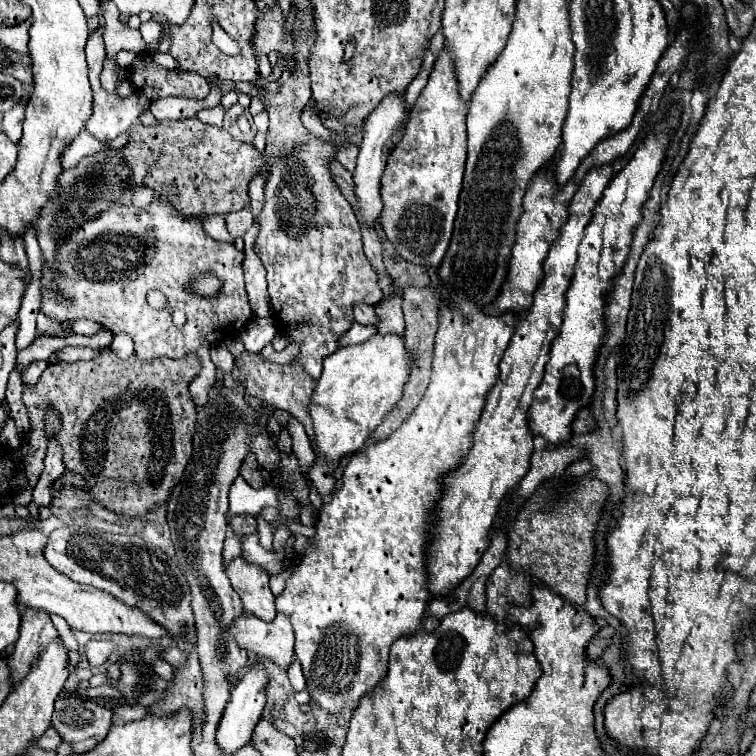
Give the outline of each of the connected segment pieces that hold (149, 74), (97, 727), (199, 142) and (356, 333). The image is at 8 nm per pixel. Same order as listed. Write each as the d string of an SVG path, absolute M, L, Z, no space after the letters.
M152 54L136 56L136 60L128 66L128 80L132 82L134 90L144 92L148 100L158 100L162 96L184 96L202 100L210 92L206 78L202 78L200 74L166 70L154 62Z
M58 698L52 714L52 726L60 734L62 742L70 744L74 752L88 752L106 738L112 716L112 710L94 700Z
M198 118L180 120L180 122L158 122L158 126L144 126L134 124L130 128L130 142L122 148L124 160L128 160L132 168L132 182L146 184L160 196L170 194L170 202L176 206L178 212L184 216L208 216L208 214L228 214L250 206L248 184L254 176L262 176L268 180L268 162L264 152L258 152L254 144L240 142L232 138L226 130L202 124Z
M352 324L352 328L338 340L338 346L348 346L348 344L356 344L356 342L364 342L368 340L372 334L376 334L376 330L368 330L368 326L360 326L360 324Z

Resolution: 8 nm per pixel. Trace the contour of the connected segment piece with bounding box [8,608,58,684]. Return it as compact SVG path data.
M24 608L22 622L20 622L20 638L16 642L14 654L8 656L8 668L12 670L10 682L20 682L28 670L30 664L38 658L40 650L52 642L58 636L58 630L54 628L48 612L36 612L34 608Z

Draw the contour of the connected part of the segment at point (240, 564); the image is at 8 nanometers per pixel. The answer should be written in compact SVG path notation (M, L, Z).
M236 558L226 566L226 574L232 582L232 588L242 598L244 610L248 614L254 614L266 622L276 618L274 594L268 586L270 576L262 566L250 564L244 558Z

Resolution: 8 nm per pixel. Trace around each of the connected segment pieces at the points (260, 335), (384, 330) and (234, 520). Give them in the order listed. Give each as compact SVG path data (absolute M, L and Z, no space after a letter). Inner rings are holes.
M252 318L248 322L248 328L244 326L240 338L246 346L248 352L260 352L264 348L264 344L268 344L274 336L276 336L276 324L274 318Z
M396 294L390 300L382 300L380 304L376 304L376 312L380 314L380 322L378 322L378 332L380 334L398 334L404 336L404 318L402 318L402 298Z
M236 514L230 518L230 528L236 536L244 534L254 534L256 532L256 518L252 514Z

